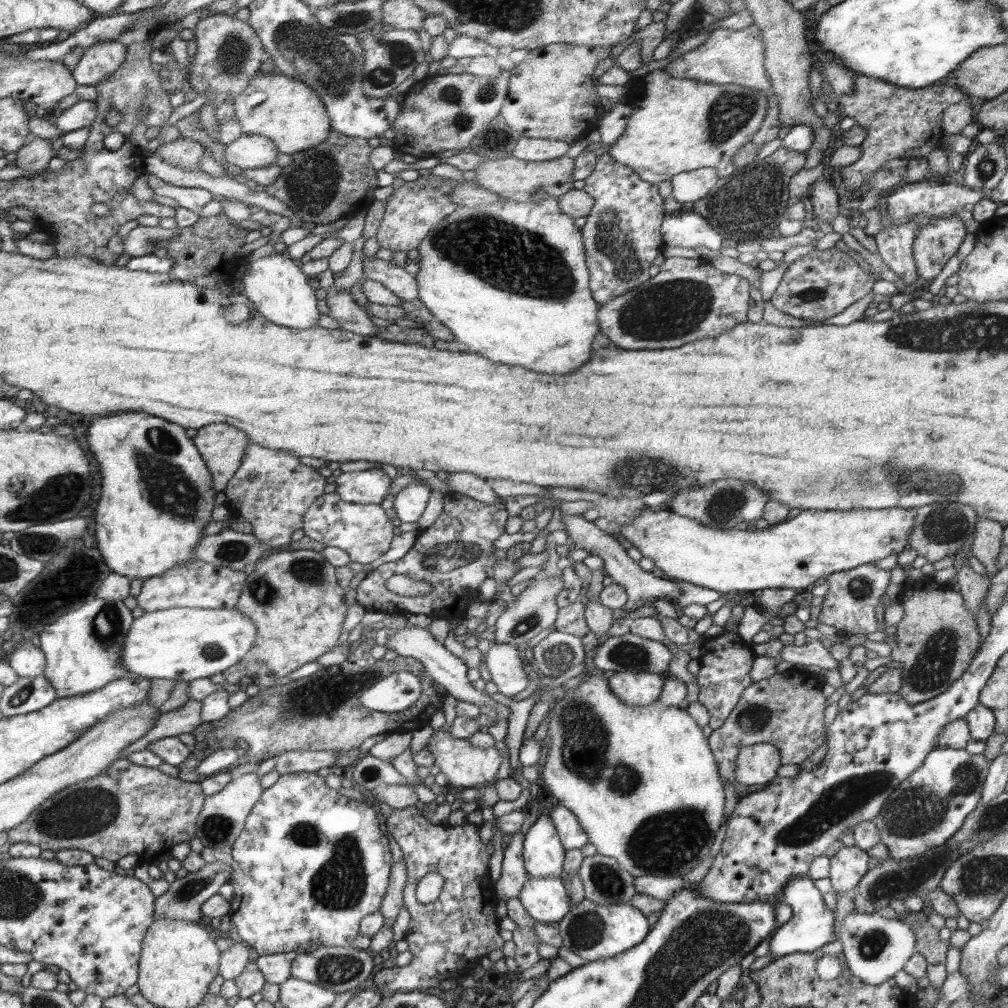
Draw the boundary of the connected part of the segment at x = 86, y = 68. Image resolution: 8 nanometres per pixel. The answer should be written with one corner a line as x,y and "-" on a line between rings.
117,40
92,45
74,67
76,82
80,86
95,87
100,81
115,76
126,58
127,46

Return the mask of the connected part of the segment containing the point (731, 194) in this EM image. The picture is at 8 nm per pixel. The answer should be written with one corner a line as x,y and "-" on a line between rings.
780,147
771,156
763,160
756,159
747,166
737,168
730,176
720,179
704,199
694,204
694,210
708,220
708,224
725,239
771,238
776,235
778,222
793,202
787,192
787,185
794,174
805,169
806,156
806,152
792,152

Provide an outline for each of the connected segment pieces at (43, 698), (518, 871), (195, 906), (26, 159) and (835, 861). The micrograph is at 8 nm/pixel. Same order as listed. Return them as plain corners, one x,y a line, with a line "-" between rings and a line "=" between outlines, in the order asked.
43,674
34,678
20,677
12,686
7,687
1,712
6,717
30,714
46,708
59,699
55,687
=
518,831
506,837
501,876
496,881
500,901
517,898
520,889
524,887
524,881
529,878
522,856
524,835
524,831
=
214,861
204,865
197,871
190,871
186,876
177,878
169,884
167,892
156,898
156,919
158,917
168,917
170,919
180,919
186,921
198,921
203,916
201,910
203,903
219,894
220,888
224,884
230,883
232,864
226,861
=
34,138
27,146
16,152
16,160
12,165
26,172
26,176
41,176
50,169
50,161
55,158
55,150
51,140
=
843,845
830,862
828,878
836,892
848,893
868,872
868,854
856,845

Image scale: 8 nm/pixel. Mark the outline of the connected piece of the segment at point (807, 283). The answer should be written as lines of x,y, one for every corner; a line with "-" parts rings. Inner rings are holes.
835,246
825,250
812,250
788,266
771,296
771,302
774,308
794,318
814,322
832,318
846,310
850,304
864,298
873,290
874,284
881,280
880,274
866,266
865,261
856,252
854,256
850,256

